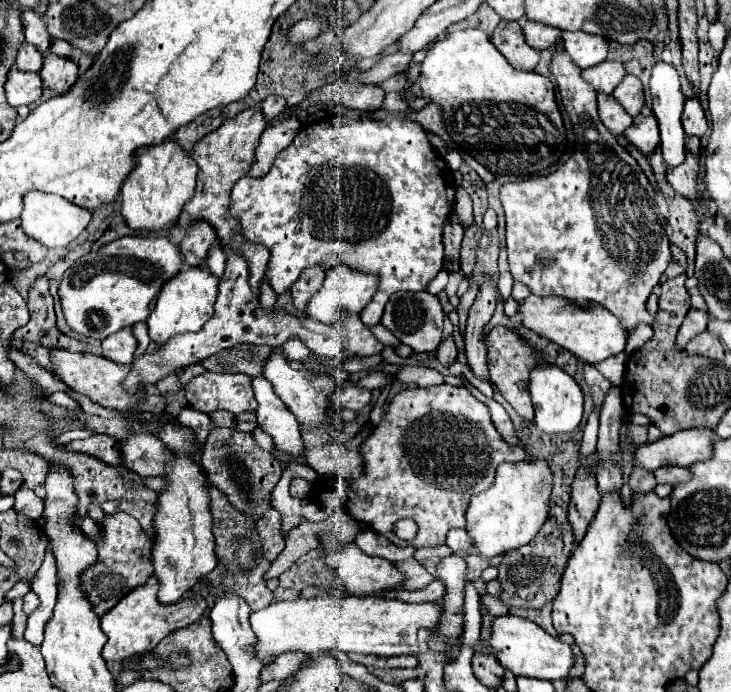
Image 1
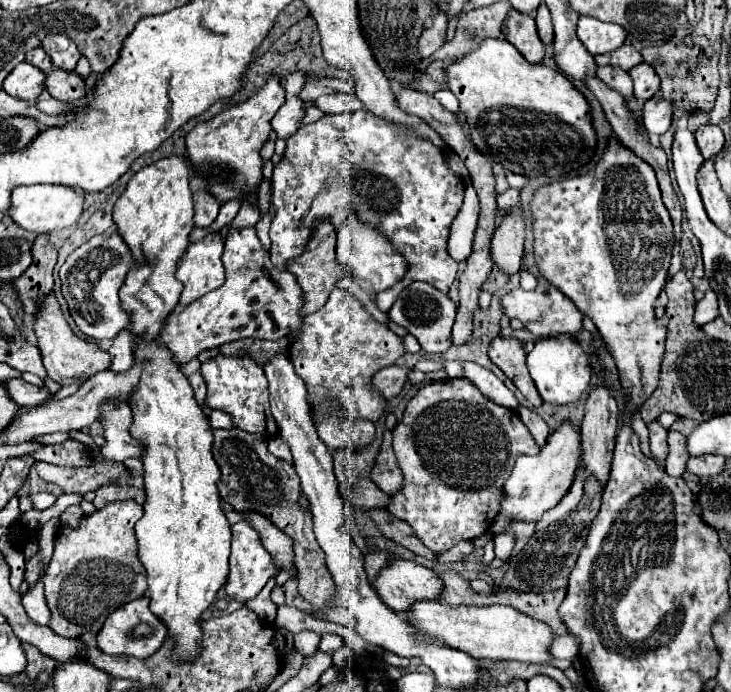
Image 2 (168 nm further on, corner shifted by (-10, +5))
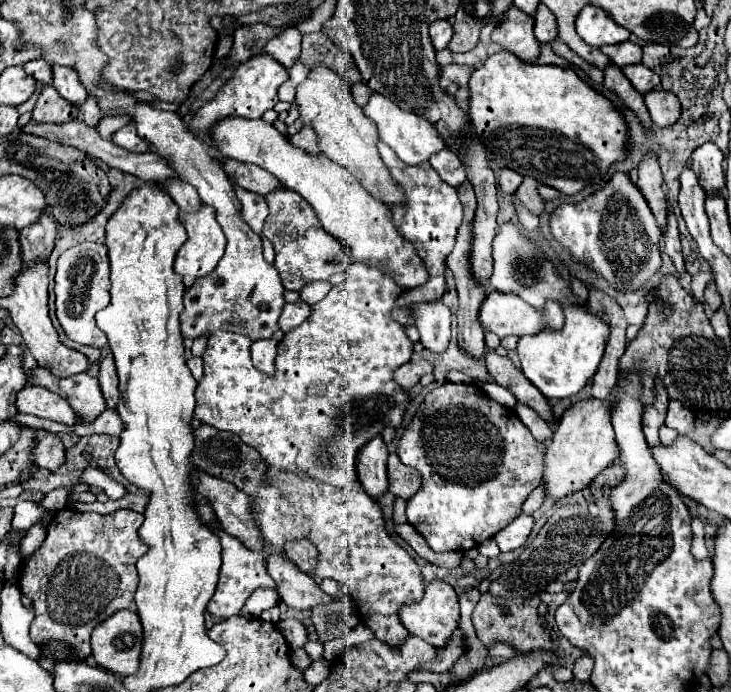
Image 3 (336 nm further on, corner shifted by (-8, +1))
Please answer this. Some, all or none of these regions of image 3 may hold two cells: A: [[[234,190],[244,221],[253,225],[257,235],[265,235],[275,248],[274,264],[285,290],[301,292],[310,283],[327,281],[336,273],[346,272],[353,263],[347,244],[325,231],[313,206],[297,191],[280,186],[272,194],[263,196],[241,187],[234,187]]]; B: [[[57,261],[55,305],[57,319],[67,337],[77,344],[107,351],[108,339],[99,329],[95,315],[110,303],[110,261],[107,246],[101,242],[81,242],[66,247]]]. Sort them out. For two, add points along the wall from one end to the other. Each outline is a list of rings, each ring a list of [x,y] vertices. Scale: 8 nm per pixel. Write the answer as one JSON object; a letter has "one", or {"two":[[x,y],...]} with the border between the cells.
{"A":{"two":[[264,196],[267,213],[261,228],[262,234]]},"B":"one"}

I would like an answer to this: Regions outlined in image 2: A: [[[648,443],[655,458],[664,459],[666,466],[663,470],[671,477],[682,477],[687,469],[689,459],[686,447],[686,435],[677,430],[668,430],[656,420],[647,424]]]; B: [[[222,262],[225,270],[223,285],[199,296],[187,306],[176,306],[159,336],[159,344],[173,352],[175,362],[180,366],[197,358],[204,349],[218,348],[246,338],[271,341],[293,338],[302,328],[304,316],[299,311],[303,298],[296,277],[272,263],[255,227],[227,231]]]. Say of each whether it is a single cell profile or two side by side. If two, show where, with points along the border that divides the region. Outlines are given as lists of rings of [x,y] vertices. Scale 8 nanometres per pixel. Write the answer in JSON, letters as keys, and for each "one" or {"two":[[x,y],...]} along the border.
{"A":{"two":[[669,430],[667,433],[665,459]]},"B":"one"}

